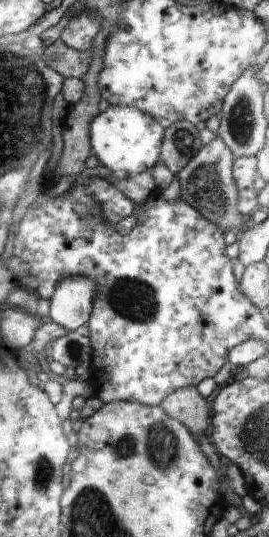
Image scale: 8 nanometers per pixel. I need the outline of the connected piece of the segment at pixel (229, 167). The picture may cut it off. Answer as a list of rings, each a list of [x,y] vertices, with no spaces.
[[[205,128],[199,133],[202,148],[176,174],[181,186],[181,200],[194,207],[211,223],[225,231],[232,228],[242,229],[247,225],[248,221],[240,214],[237,207],[239,192],[233,177],[233,160],[235,156],[224,144],[224,141],[217,136],[217,132]]]

